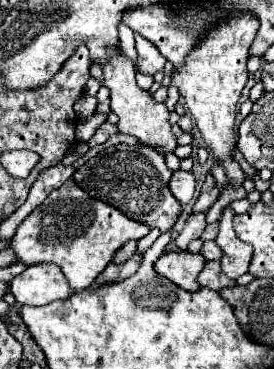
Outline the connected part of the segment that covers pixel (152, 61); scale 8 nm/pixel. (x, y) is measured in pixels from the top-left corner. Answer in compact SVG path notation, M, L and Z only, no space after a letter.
M134 34L136 38L136 70L142 74L156 74L158 70L164 68L166 58L156 50L156 46L152 46L152 42L148 42L146 38L140 38L140 34Z

